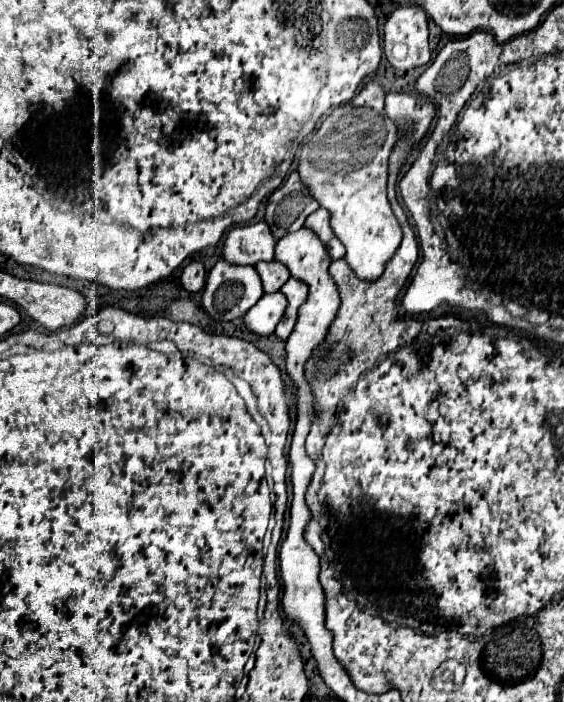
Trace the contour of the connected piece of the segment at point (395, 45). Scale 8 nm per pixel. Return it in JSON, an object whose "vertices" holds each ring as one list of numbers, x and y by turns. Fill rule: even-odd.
{"vertices":[[419,6,393,10,383,26,385,56,397,70,425,66,431,59,428,17]]}

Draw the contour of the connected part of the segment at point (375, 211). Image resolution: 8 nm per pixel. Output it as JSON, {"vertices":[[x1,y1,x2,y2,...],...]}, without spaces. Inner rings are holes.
{"vertices":[[366,77,361,80,359,87,362,86,362,89,359,91,357,88,355,98,349,100,347,104,327,110,331,114,323,120,319,130,305,140,305,144,301,146,297,172,301,176,301,182,309,190,309,194,319,202,321,208,329,212,331,216,329,224,333,228,333,234,341,240,341,244,347,250,345,262,349,264,353,274,361,280,373,282,381,276,387,260,397,252,401,244,401,226,387,200,388,161,397,142,411,136,411,128,403,130,399,128,397,122,387,118,385,108,383,108,383,100,385,100,383,86,375,81,364,84]]}

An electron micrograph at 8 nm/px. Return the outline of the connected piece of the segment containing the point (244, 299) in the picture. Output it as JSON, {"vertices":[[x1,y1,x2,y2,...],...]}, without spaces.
{"vertices":[[219,260,207,276,207,282,205,282,205,288,203,288,203,294,201,294,201,308,215,322,231,322,235,318,243,318,247,314,247,310,253,308,261,296,263,296,261,278,253,270,253,266,241,268,241,266,231,266,227,262]]}

